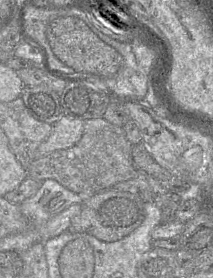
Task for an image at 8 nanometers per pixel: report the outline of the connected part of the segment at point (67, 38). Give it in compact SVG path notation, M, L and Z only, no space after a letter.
M61 17L51 21L46 36L53 54L63 64L76 72L90 73L108 79L117 74L122 66L121 55L104 43L84 21L76 17Z

